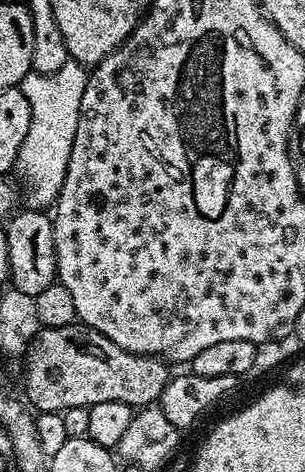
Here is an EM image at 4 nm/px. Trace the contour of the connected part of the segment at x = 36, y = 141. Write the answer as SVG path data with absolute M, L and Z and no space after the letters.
M70 62L63 65L55 73L39 73L30 70L20 81L23 97L27 97L31 109L31 125L27 129L27 137L23 137L23 145L17 154L16 174L21 174L25 182L23 187L23 203L29 209L49 209L54 206L63 189L63 177L67 173L67 161L71 161L71 145L75 141L75 129L79 125L79 105L83 101L83 89L87 89L89 71L84 63Z

